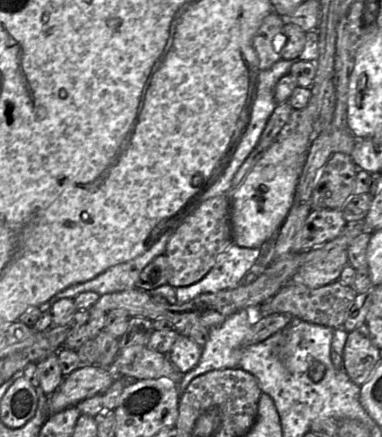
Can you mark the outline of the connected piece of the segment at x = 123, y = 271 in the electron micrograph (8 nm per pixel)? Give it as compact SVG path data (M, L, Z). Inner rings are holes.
M171 231L163 232L154 244L143 254L118 264L101 273L97 277L72 285L57 293L43 306L43 310L50 310L51 305L62 298L75 298L78 294L93 291L100 296L138 289L137 283L142 270L157 256L164 255Z

